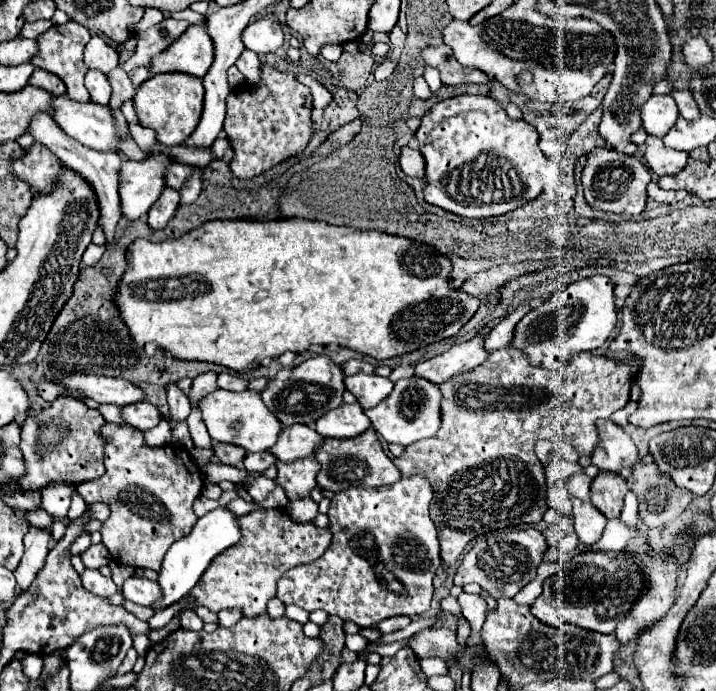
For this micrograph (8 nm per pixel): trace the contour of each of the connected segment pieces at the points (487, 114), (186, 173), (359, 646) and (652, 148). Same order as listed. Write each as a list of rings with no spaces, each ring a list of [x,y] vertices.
[[[454,96],[454,98],[446,98],[438,104],[434,104],[424,116],[422,116],[422,122],[420,122],[420,128],[416,130],[416,138],[420,142],[420,152],[426,160],[426,190],[424,190],[424,200],[428,204],[434,204],[434,206],[440,206],[448,212],[454,212],[454,214],[460,214],[460,216],[466,216],[466,218],[488,218],[488,216],[502,216],[510,210],[516,210],[518,206],[534,200],[542,188],[544,188],[544,176],[548,172],[548,158],[544,156],[544,152],[540,150],[538,146],[538,132],[534,130],[534,126],[526,124],[524,120],[510,120],[508,114],[504,112],[504,108],[492,100],[492,98],[486,98],[486,96]]]
[[[174,162],[174,166],[170,166],[170,170],[166,172],[166,176],[168,176],[166,184],[168,184],[170,188],[180,190],[180,186],[182,186],[186,180],[190,180],[190,176],[192,176],[196,170],[198,170],[198,168],[194,168],[192,164],[180,164],[180,162]]]
[[[360,634],[346,635],[346,647],[353,652],[361,652],[365,649],[368,640],[362,637]]]
[[[650,136],[646,140],[646,152],[644,160],[652,172],[658,176],[676,176],[682,172],[688,164],[688,152],[678,152],[678,150],[668,150],[662,140],[654,140]]]

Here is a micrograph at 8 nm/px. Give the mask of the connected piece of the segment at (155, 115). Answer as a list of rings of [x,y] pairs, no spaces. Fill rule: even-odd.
[[[176,72],[148,78],[136,90],[136,96],[134,96],[134,108],[140,122],[148,128],[154,128],[156,140],[164,146],[178,146],[186,142],[186,138],[194,132],[194,128],[200,122],[202,104],[204,104],[202,80],[198,80],[198,76],[176,74]]]

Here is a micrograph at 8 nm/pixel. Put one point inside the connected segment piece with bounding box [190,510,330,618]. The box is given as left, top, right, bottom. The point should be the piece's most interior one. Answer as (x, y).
(244, 577)

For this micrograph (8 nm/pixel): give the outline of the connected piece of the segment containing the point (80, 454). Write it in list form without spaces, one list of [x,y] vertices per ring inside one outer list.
[[[56,398],[48,408],[30,414],[22,426],[22,452],[26,460],[26,476],[22,476],[24,490],[42,490],[50,484],[64,482],[70,486],[96,480],[104,474],[106,440],[100,436],[104,416],[88,408],[78,398]]]

